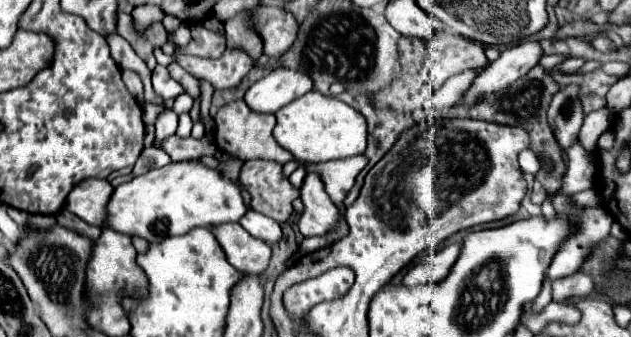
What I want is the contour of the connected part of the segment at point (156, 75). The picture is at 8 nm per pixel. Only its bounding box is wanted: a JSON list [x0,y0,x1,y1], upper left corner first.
[152,65,184,101]

